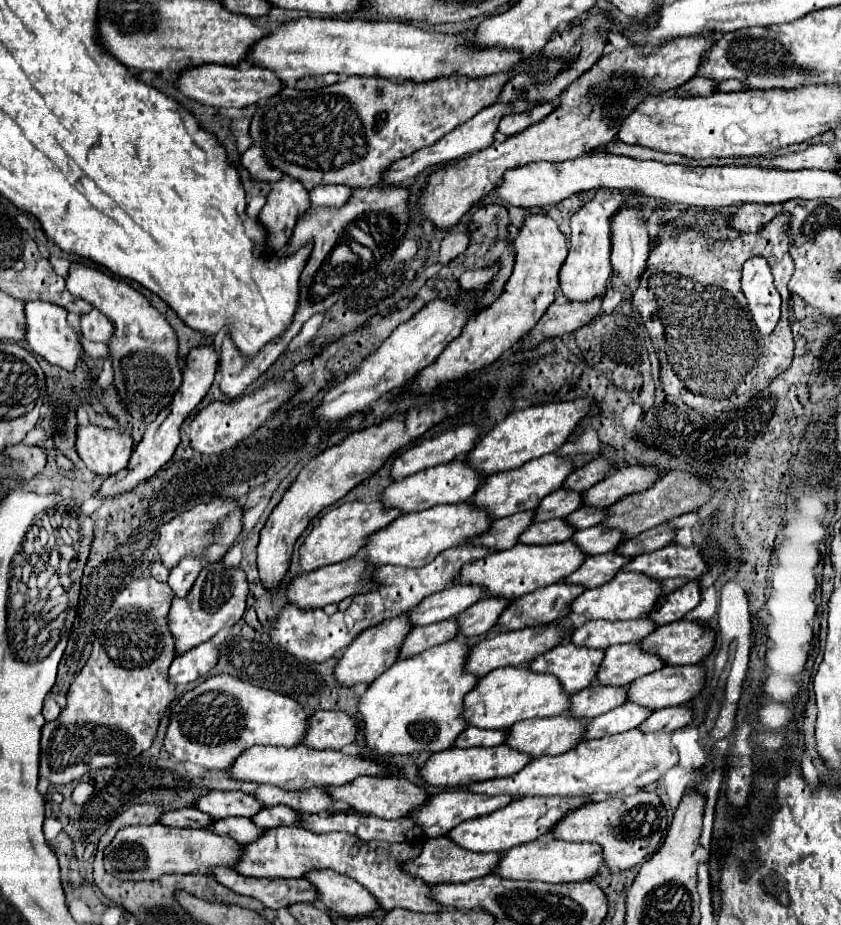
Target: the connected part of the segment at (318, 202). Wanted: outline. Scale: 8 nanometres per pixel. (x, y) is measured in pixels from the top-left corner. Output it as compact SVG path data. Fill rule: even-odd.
M316 186L316 190L310 190L310 206L320 208L340 208L352 198L354 188L350 186Z

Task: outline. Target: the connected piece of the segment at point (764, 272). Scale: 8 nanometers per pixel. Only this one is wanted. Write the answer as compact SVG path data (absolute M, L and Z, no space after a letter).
M750 258L742 271L742 290L760 334L770 334L780 318L781 297L764 258Z

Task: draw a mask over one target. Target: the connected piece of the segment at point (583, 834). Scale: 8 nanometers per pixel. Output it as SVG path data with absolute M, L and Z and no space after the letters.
M640 790L632 796L614 796L602 802L588 802L588 806L580 806L580 810L570 810L562 822L558 822L548 834L554 840L566 840L566 842L594 842L602 846L602 858L604 864L610 870L632 870L636 864L640 864L644 858L648 858L652 852L658 850L660 838L666 832L666 810L660 802L660 798L654 792Z

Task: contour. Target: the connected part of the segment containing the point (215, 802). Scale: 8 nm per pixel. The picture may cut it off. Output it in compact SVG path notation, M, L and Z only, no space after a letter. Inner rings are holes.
M214 790L204 794L202 798L198 798L194 804L194 808L204 810L204 814L212 814L212 818L228 818L228 816L254 816L262 804L256 802L250 794L244 792L222 792L222 790Z

